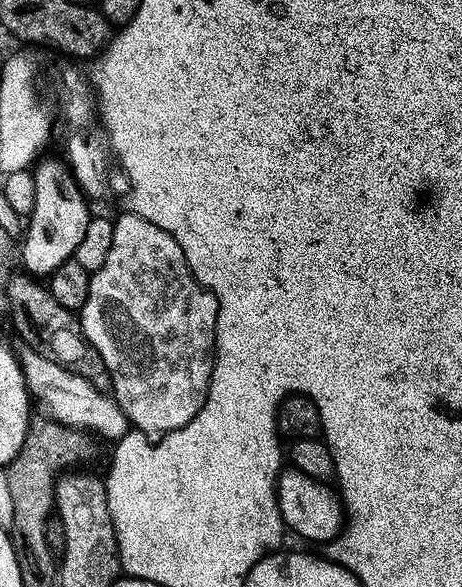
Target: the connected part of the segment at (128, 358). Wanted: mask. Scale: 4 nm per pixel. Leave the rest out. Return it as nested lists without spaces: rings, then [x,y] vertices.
[[[123,214],[118,217],[115,216],[112,224],[114,242],[110,245],[110,254],[106,256],[102,269],[91,272],[90,293],[86,293],[86,305],[79,311],[78,318],[80,327],[84,330],[84,335],[90,341],[90,345],[94,345],[94,349],[98,349],[102,361],[106,361],[106,369],[112,378],[111,394],[114,396],[116,404],[128,415],[129,424],[135,430],[145,433],[153,433],[152,431],[167,433],[189,423],[202,409],[202,405],[208,396],[216,345],[218,301],[207,287],[200,286],[200,282],[193,277],[190,265],[182,253],[182,248],[178,246],[178,241],[174,241],[174,237],[170,237],[170,233],[166,233],[166,229],[158,229],[158,225],[154,225],[154,221],[146,221],[146,217],[141,215]]]

